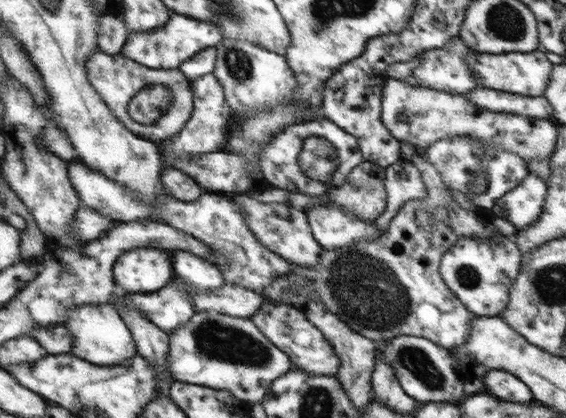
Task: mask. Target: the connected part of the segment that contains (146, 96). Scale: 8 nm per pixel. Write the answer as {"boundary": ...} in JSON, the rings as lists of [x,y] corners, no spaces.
{"boundary":[[[164,85],[145,86],[133,97],[128,111],[137,123],[154,124],[169,109],[171,92]]]}

